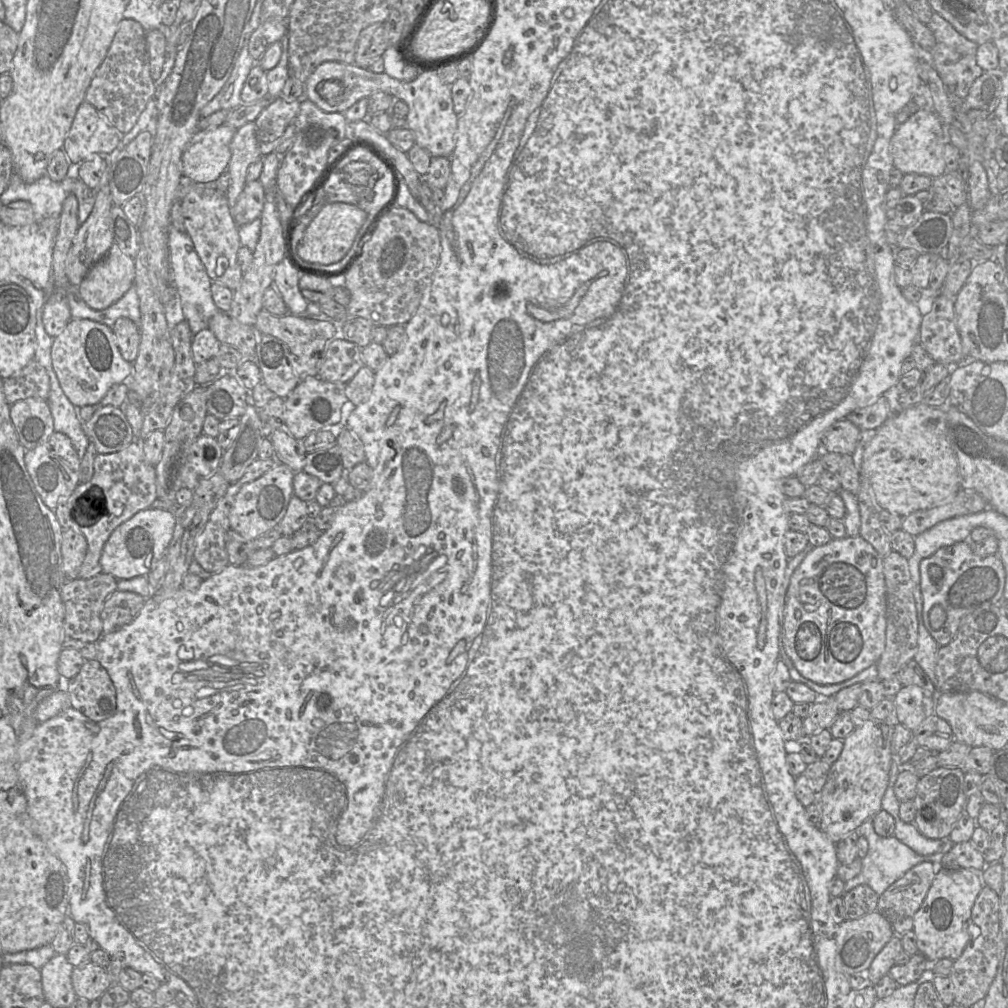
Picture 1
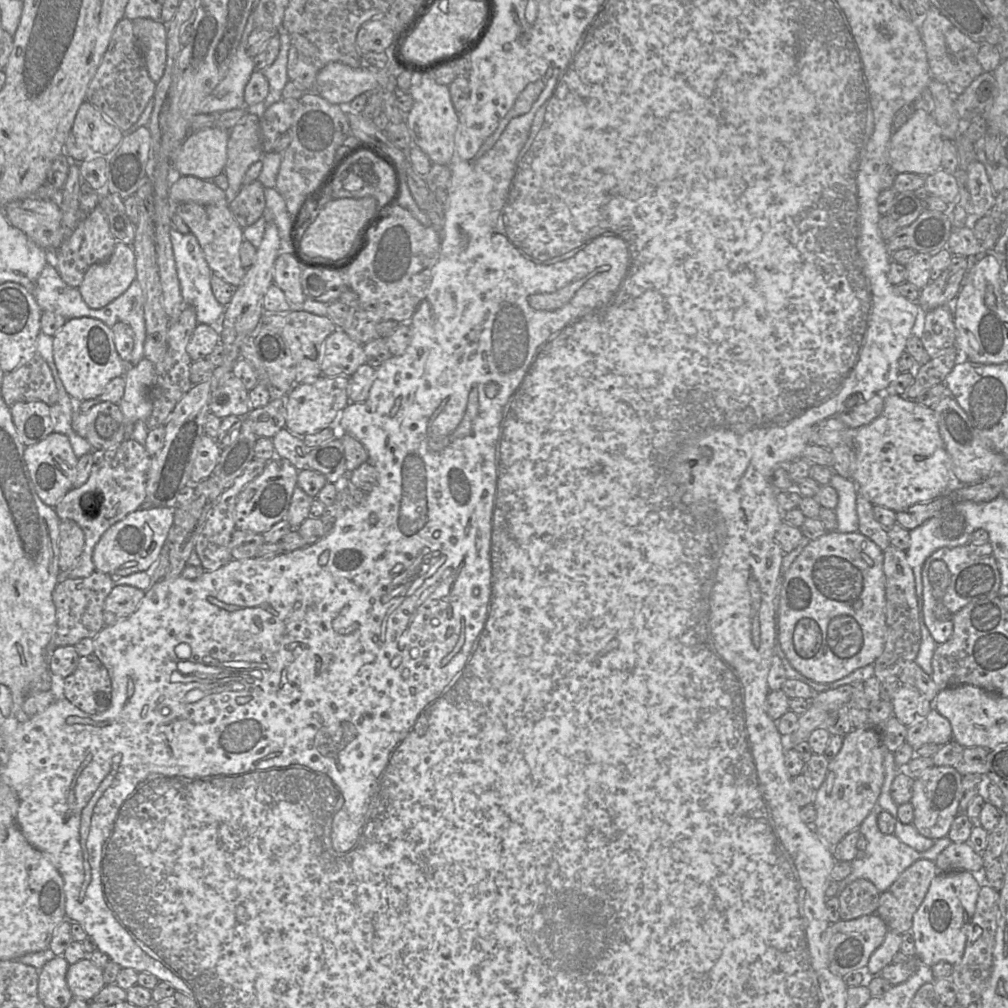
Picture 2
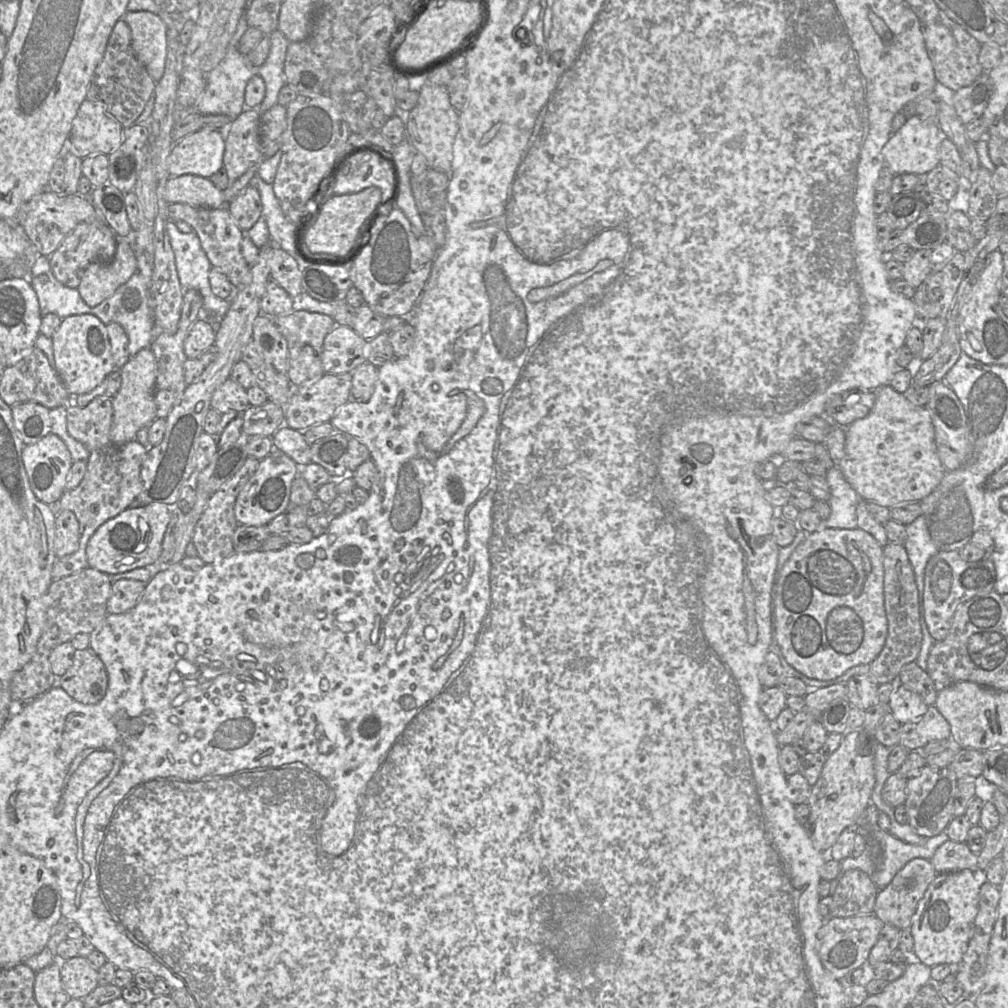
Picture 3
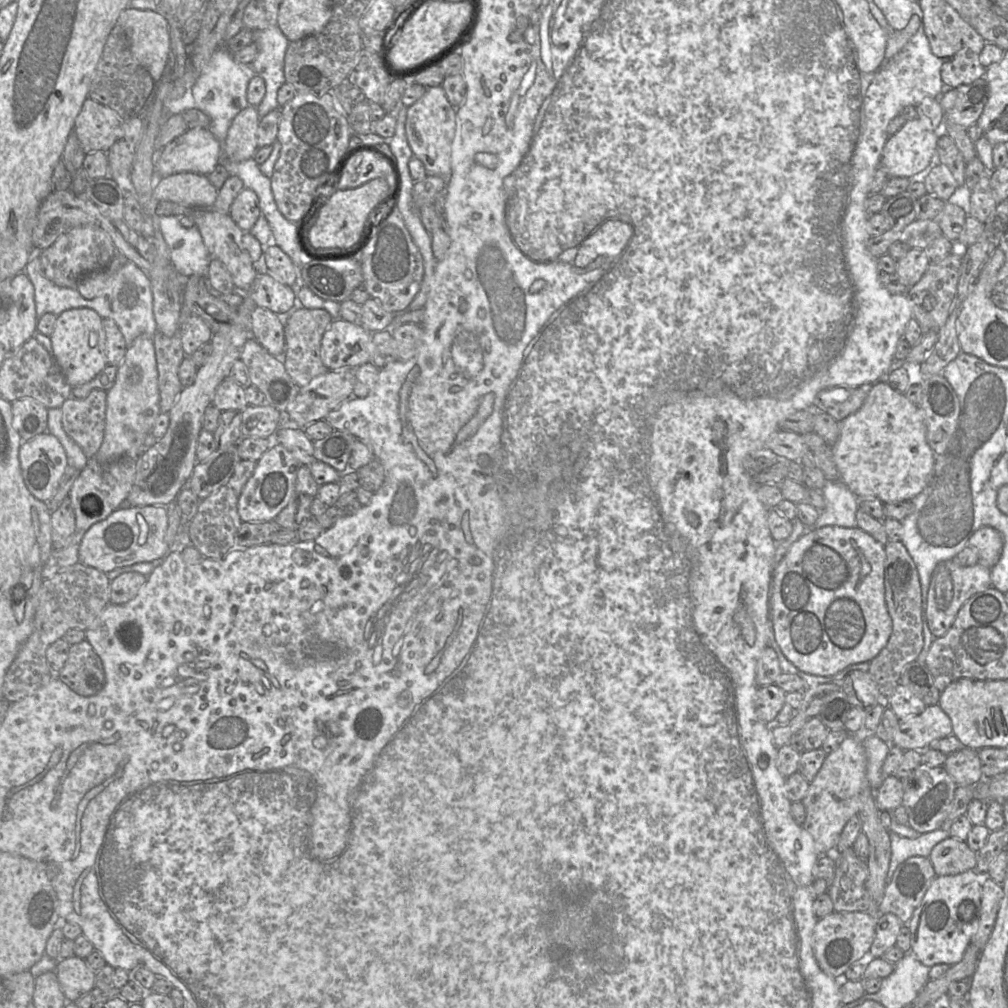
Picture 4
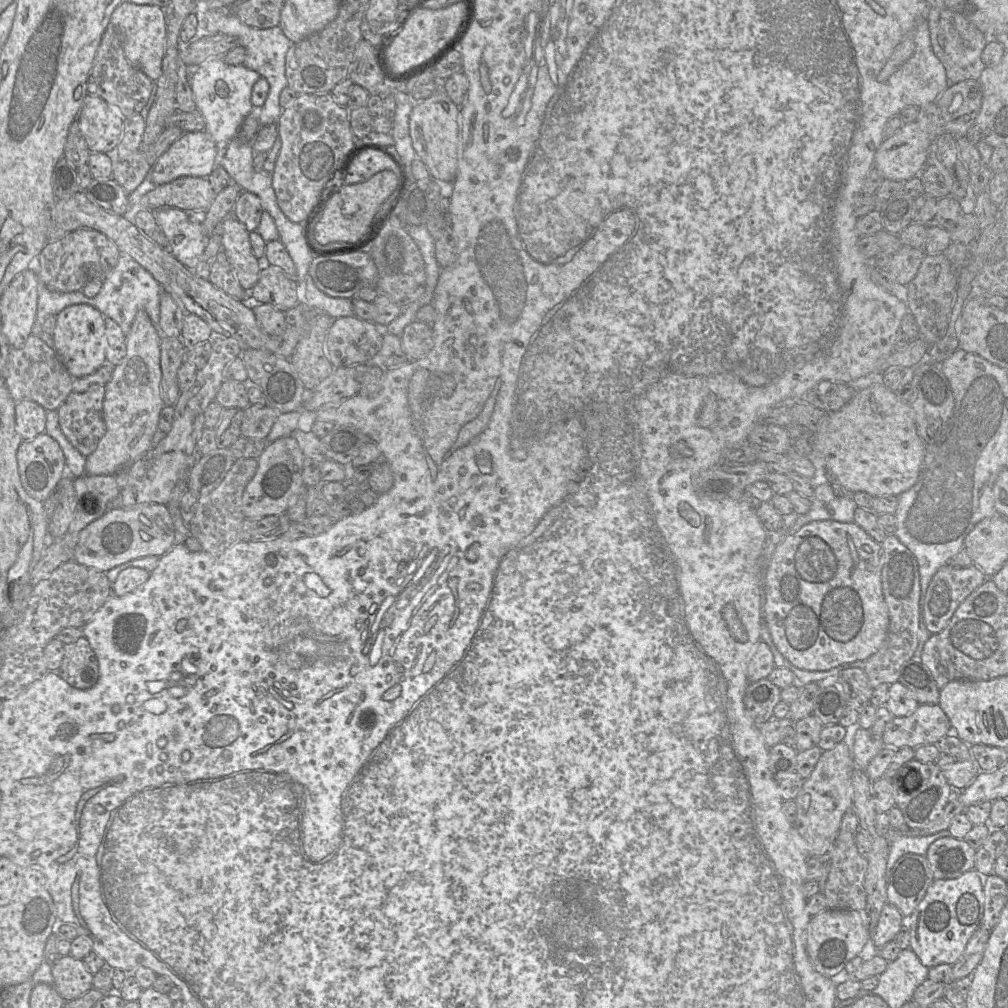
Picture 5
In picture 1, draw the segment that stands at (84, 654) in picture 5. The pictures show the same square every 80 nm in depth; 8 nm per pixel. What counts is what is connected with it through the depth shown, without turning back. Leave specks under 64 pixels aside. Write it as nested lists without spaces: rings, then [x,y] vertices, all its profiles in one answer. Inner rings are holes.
[[[97,659],[85,660],[79,673],[67,681],[71,707],[88,719],[104,721],[116,713],[116,688]]]

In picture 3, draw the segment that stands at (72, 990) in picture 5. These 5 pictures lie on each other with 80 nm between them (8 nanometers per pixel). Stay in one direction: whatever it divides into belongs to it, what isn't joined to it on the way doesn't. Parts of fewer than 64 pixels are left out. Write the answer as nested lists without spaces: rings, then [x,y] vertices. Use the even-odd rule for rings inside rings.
[[[77,956],[66,961],[60,961],[60,975],[63,988],[70,998],[84,999],[98,984],[98,970],[88,961],[87,957]]]

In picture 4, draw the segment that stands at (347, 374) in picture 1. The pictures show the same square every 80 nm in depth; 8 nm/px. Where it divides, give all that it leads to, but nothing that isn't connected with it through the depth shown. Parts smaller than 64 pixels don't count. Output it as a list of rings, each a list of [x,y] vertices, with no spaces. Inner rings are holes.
[[[334,319],[323,335],[321,353],[329,370],[357,368],[371,360],[372,333],[362,325]]]

